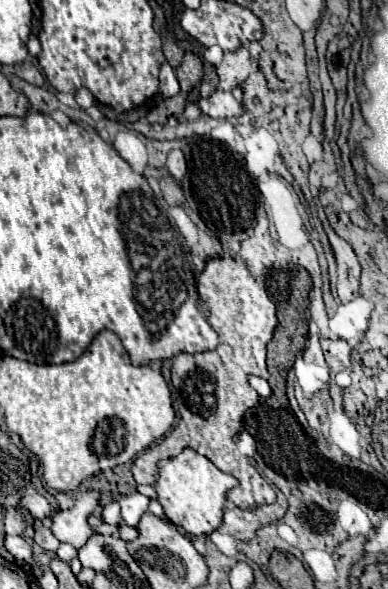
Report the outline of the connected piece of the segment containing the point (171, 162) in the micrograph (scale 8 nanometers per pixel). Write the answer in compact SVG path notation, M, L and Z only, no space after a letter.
M172 149L168 153L168 163L166 163L166 169L170 171L170 175L180 181L186 173L186 161L184 161L184 153L180 149Z

